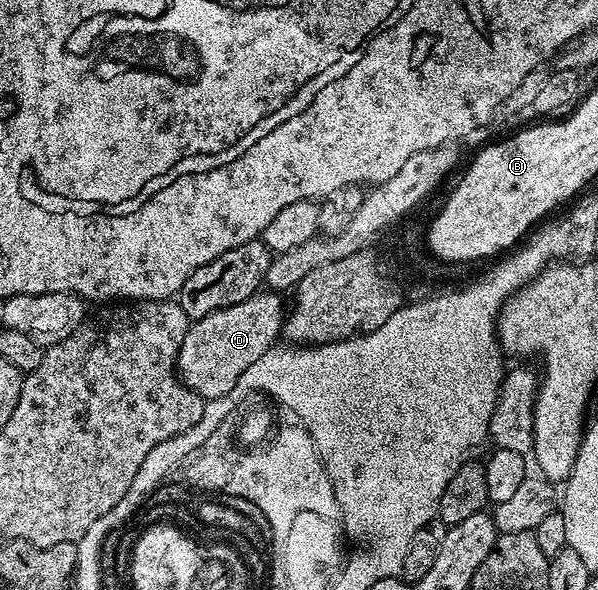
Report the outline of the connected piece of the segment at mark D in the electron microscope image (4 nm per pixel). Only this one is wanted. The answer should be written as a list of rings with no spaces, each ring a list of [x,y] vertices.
[[[276,291],[253,293],[250,299],[234,303],[234,307],[219,309],[191,322],[176,360],[176,371],[184,386],[205,399],[224,397],[226,391],[239,386],[242,371],[266,355],[281,338],[286,301],[280,297],[283,296]]]

